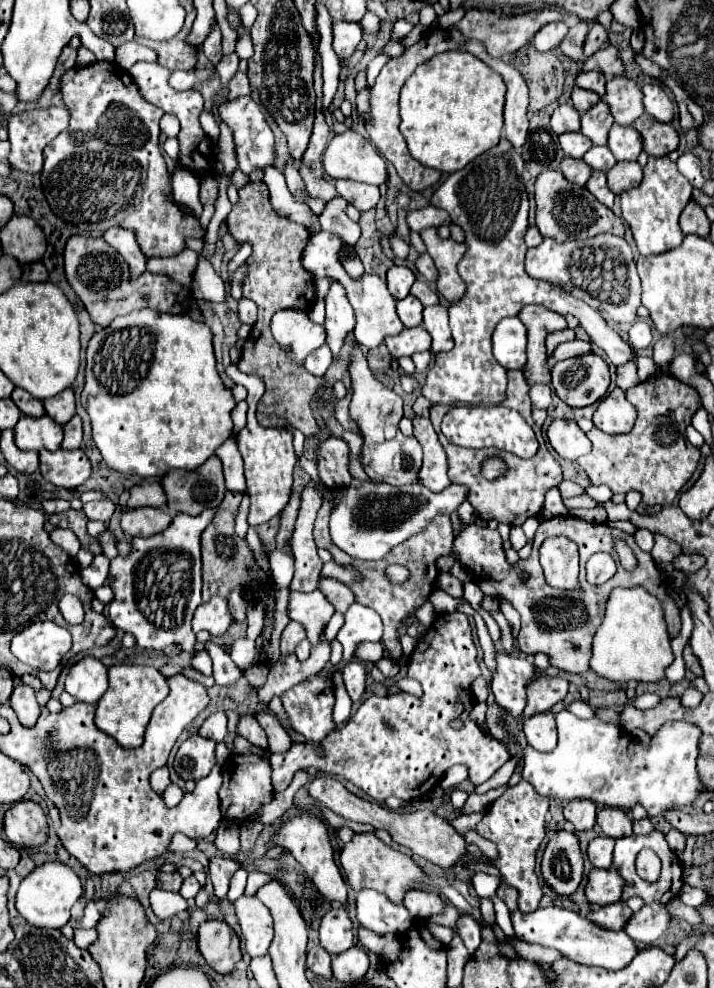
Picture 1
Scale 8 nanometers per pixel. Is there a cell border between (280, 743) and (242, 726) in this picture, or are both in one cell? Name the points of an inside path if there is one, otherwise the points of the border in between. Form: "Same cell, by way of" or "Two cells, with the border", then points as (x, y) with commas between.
Two cells, with the border (253, 713), (254, 716), (256, 716), (256, 718), (258, 719), (258, 722), (261, 724), (261, 727), (264, 729), (264, 732), (267, 734), (268, 750)

